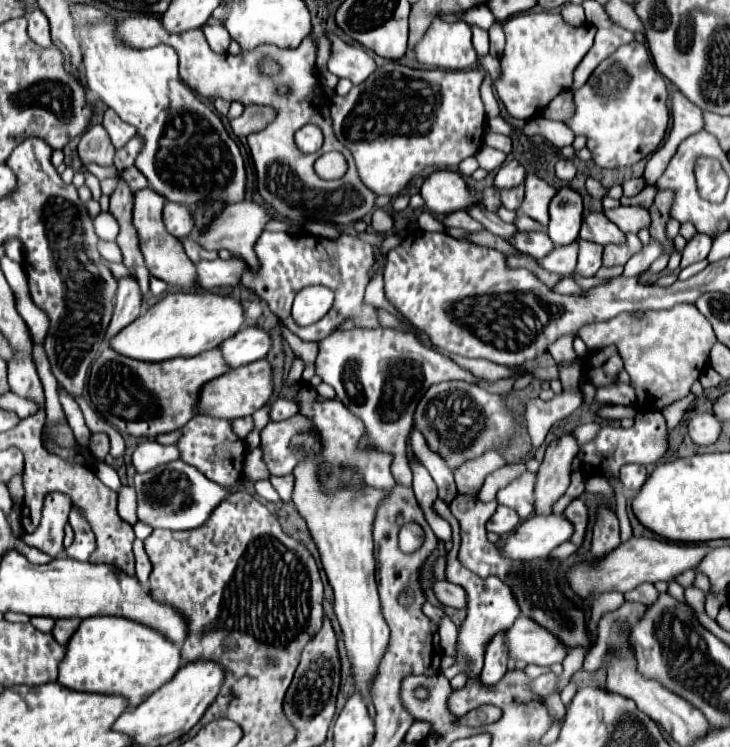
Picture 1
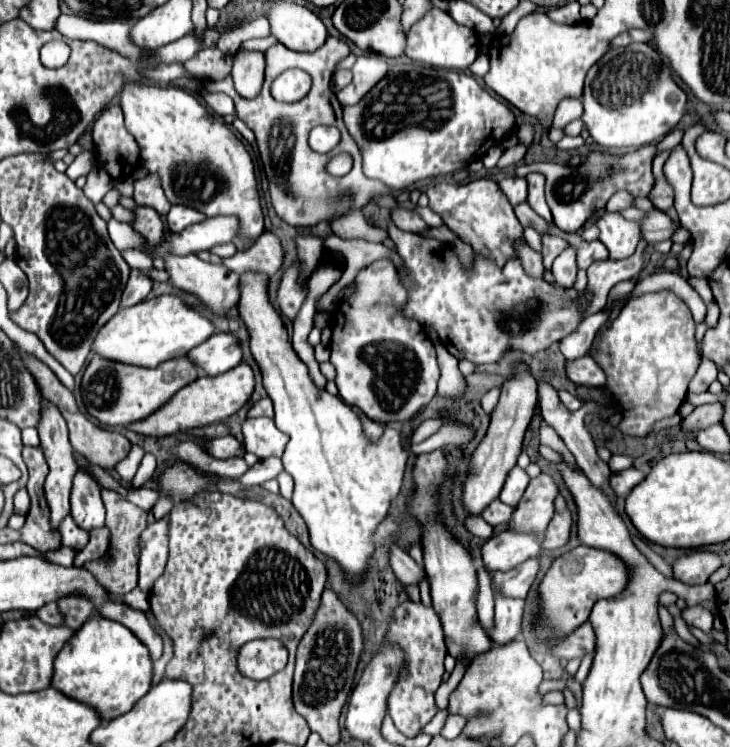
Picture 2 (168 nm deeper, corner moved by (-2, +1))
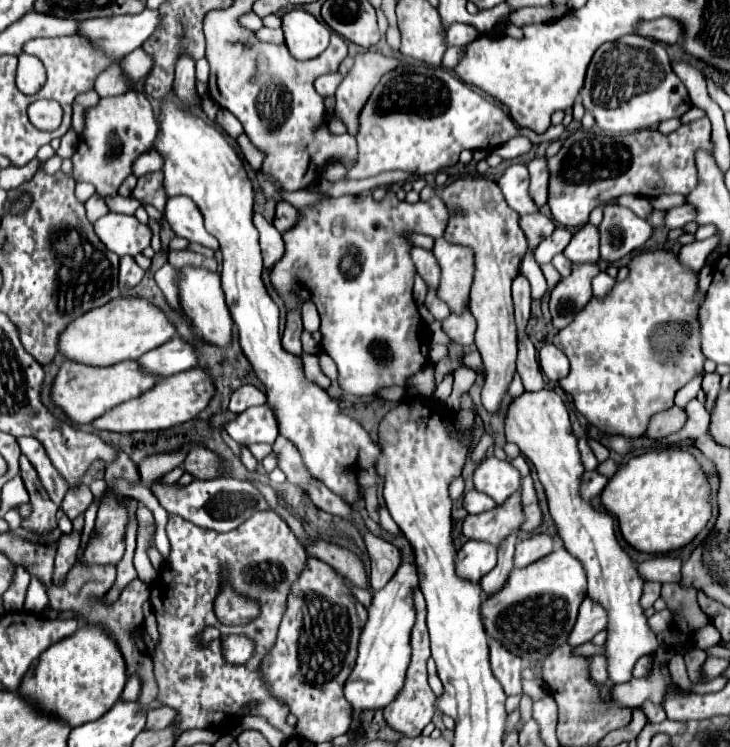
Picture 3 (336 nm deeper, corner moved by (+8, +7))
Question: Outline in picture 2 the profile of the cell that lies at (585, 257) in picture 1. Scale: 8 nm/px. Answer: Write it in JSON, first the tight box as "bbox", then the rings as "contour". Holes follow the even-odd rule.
{"bbox":[570,235,608,267],"contour":[[[570,235],[570,245],[576,249],[578,267],[588,267],[596,257],[608,257],[608,249],[600,241],[584,241],[580,235]]]}

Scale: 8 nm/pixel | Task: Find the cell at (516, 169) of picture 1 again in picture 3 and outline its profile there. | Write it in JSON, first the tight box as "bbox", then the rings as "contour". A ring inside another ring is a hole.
{"bbox":[498,165,538,215],"contour":[[[512,165],[504,171],[504,175],[498,179],[498,185],[508,201],[508,205],[518,211],[520,215],[526,213],[536,213],[538,207],[534,205],[534,201],[528,195],[528,171],[524,165]]]}

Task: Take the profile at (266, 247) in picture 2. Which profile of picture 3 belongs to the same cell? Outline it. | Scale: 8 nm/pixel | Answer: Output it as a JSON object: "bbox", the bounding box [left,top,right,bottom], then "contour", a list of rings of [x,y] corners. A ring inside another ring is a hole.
{"bbox":[253,214,284,269],"contour":[[[253,214],[253,223],[259,233],[259,245],[262,247],[262,257],[264,257],[264,267],[270,269],[274,263],[280,261],[284,255],[284,243],[282,235],[276,231],[272,223],[268,223],[262,215]]]}

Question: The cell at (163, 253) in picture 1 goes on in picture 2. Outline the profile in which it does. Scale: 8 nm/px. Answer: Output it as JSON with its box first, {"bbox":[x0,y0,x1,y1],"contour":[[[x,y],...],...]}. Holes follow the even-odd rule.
{"bbox":[164,255,238,317],"contour":[[[168,255],[164,257],[166,261],[166,271],[170,273],[170,283],[180,289],[186,291],[194,297],[200,299],[200,303],[212,311],[218,317],[228,317],[228,311],[238,303],[238,275],[230,269],[226,269],[224,265],[214,265],[214,263],[206,263],[202,259],[198,259],[196,255],[188,255],[188,257],[176,257],[176,255]]]}

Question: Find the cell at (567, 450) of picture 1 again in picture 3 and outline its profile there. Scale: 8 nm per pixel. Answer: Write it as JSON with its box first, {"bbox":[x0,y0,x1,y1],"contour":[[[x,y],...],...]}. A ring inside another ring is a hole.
{"bbox":[462,489,526,545],"contour":[[[518,489],[506,503],[498,505],[498,509],[480,515],[468,515],[462,523],[462,533],[468,539],[500,545],[506,537],[518,533],[524,521],[526,515],[522,513],[522,495]]]}

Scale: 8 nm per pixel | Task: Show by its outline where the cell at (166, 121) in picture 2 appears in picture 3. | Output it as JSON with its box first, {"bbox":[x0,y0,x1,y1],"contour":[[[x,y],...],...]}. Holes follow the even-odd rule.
{"bbox":[154,99,380,505],"contour":[[[162,99],[156,121],[158,137],[154,147],[164,159],[162,173],[166,195],[190,197],[204,215],[206,229],[220,241],[220,251],[224,255],[222,289],[226,305],[238,327],[240,347],[250,361],[254,375],[266,387],[268,405],[276,413],[280,435],[294,443],[312,479],[324,483],[350,505],[362,501],[366,497],[366,489],[380,483],[376,473],[376,459],[380,455],[378,443],[358,419],[342,413],[326,389],[306,379],[302,357],[288,353],[282,347],[278,305],[272,301],[262,281],[258,231],[252,223],[254,191],[242,159],[236,155],[222,131],[172,99]],[[364,469],[368,469],[368,479],[360,481]]]}

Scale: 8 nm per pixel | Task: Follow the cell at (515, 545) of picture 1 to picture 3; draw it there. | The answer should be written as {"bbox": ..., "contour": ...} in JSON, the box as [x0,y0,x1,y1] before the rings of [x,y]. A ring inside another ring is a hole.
{"bbox":[456,541,498,583],"contour":[[[468,541],[458,551],[456,571],[460,577],[478,583],[488,571],[496,567],[496,561],[498,561],[498,547],[484,541]]]}

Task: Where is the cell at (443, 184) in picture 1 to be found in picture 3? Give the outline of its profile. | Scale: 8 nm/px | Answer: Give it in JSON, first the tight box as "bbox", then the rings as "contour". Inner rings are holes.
{"bbox":[420,176,528,413],"contour":[[[467,176],[444,187],[426,185],[420,199],[428,201],[440,197],[448,207],[448,225],[444,239],[466,245],[474,251],[474,281],[470,291],[470,311],[478,321],[476,347],[486,369],[486,383],[482,389],[482,405],[488,413],[498,413],[508,385],[516,375],[516,323],[512,300],[512,279],[518,275],[518,265],[528,249],[524,231],[518,227],[518,213],[506,205],[496,181],[482,176]]]}

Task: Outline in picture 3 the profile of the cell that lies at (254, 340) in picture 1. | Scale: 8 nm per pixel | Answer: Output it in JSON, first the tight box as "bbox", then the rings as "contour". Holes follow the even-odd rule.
{"bbox":[138,337,200,377],"contour":[[[174,337],[168,343],[144,353],[138,363],[152,375],[168,377],[196,367],[198,361],[200,361],[200,353],[196,345],[188,343],[182,337]]]}

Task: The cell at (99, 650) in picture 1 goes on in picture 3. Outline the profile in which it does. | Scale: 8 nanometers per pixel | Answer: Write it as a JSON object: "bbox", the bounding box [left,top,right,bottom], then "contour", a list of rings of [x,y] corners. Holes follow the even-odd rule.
{"bbox":[20,625,128,727],"contour":[[[82,625],[76,629],[74,637],[50,645],[42,657],[32,667],[32,673],[22,681],[20,695],[36,701],[48,713],[52,711],[70,727],[84,725],[102,717],[120,699],[128,673],[122,659],[118,643],[106,629],[96,629],[98,625]]]}

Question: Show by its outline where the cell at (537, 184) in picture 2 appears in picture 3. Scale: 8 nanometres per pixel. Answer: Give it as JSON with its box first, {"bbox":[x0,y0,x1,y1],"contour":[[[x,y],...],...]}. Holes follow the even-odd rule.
{"bbox":[528,159,548,207],"contour":[[[532,159],[528,163],[528,171],[530,171],[530,197],[538,207],[542,207],[542,205],[546,205],[546,197],[548,197],[546,161],[544,159]]]}

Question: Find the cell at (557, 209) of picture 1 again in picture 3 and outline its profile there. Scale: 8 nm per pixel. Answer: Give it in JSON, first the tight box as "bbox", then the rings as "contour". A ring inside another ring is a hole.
{"bbox":[546,117,710,227],"contour":[[[702,117],[662,137],[652,129],[630,135],[604,135],[592,129],[576,131],[554,157],[546,159],[550,171],[548,205],[552,217],[564,227],[578,227],[586,225],[590,211],[610,197],[632,193],[652,199],[670,193],[692,193],[698,187],[694,153],[698,149],[710,149],[710,129],[710,119]]]}

